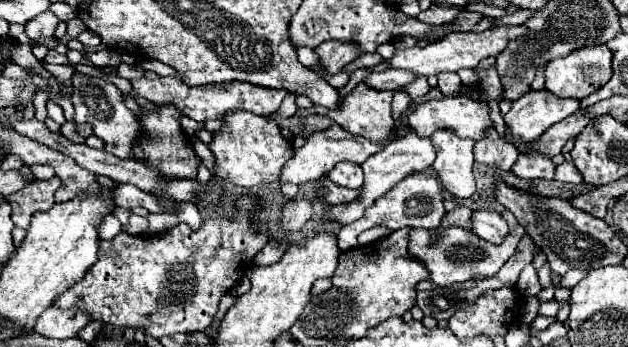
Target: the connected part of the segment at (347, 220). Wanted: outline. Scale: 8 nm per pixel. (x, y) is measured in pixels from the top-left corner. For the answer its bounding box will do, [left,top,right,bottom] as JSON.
[323,134,435,226]

